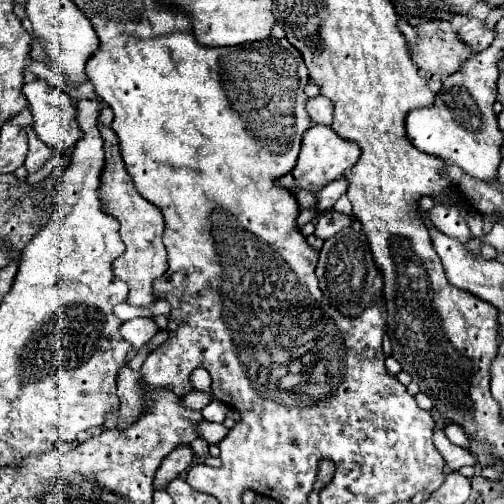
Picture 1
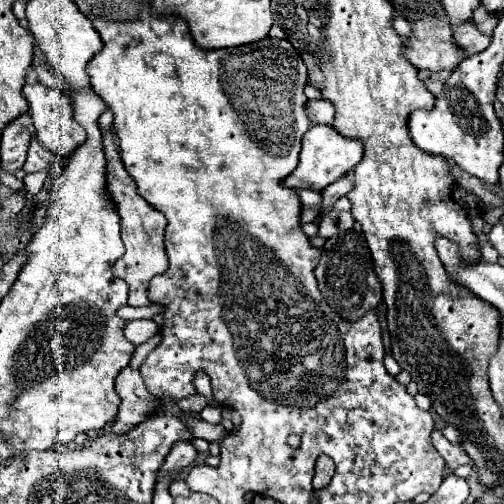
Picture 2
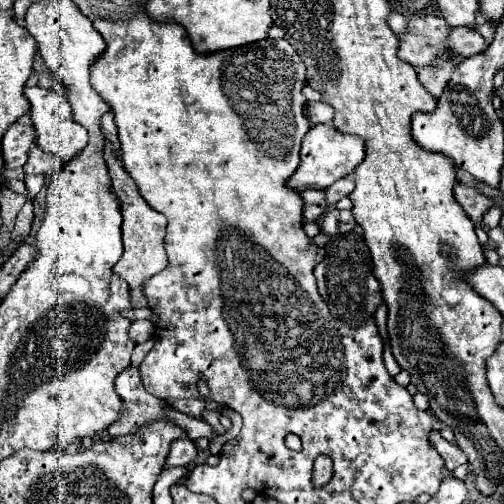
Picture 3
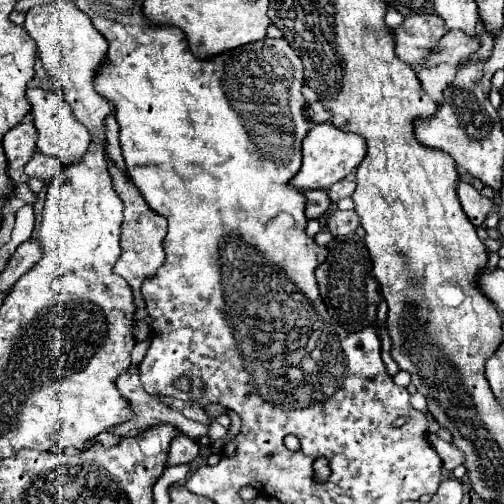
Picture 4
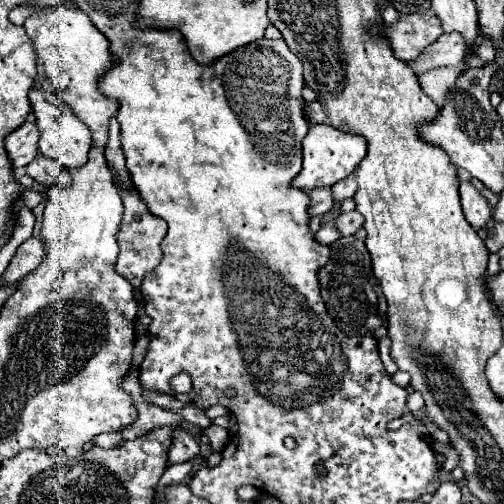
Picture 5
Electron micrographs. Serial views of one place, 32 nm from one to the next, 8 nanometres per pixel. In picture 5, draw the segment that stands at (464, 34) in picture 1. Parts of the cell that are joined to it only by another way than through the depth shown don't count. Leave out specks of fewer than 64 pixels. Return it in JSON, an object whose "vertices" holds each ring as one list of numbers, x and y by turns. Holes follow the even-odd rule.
{"vertices":[[442,34,434,44,424,48,424,52,410,62,410,68,416,76,422,72,442,68,442,66,458,66,466,56,466,44,460,34]]}

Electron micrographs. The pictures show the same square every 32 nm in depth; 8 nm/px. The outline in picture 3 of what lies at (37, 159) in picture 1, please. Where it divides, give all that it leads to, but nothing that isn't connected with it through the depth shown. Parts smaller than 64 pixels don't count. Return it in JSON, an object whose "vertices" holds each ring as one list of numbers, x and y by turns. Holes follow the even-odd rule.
{"vertices":[[34,146,30,150,30,158,28,158,26,166,24,166,26,174,52,176,52,174,58,174,58,170,60,170,60,160,56,156,42,152,38,146]]}

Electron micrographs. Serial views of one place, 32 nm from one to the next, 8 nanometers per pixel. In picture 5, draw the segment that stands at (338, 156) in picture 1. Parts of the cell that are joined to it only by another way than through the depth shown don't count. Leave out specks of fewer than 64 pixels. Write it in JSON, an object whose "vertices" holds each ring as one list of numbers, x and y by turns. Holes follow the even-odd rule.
{"vertices":[[316,124,306,134,302,150,304,150,304,166,302,172,292,180,292,184,304,192,310,192,314,188,334,186,336,182,350,176,354,168,360,164,360,160,366,156,366,140,356,134,340,132,330,124]]}

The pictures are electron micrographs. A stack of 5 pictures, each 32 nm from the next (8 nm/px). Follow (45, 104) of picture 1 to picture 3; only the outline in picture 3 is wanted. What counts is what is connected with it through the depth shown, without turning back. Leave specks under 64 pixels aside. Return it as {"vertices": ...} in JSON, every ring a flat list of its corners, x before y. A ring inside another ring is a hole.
{"vertices":[[26,88,24,94,30,102,32,124,34,124,36,134,38,134,36,144,40,144,40,148,44,152,50,152,56,158,60,158,64,164,70,162,72,158,76,158,88,144,88,132,78,122,74,122,72,108,70,108,68,100,54,90,42,90,42,88]]}

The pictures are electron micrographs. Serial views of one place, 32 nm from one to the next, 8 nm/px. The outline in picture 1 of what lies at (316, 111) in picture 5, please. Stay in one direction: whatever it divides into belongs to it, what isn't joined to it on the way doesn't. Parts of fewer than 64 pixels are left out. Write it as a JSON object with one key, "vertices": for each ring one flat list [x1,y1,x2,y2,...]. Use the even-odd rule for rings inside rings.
{"vertices":[[316,96,316,98,310,98,308,104,306,104,306,110,312,118,312,124,330,124,332,122,332,102,324,96]]}

